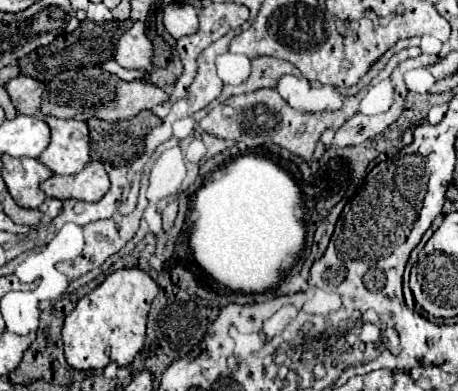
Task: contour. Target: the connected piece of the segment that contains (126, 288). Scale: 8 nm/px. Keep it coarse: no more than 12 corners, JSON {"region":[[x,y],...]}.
{"region":[[122,268],[62,328],[72,368],[128,366],[158,284]]}

